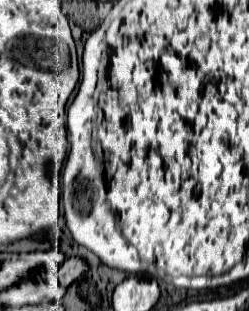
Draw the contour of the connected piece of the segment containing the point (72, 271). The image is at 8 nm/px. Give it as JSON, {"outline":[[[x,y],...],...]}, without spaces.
{"outline":[[[69,257],[65,263],[63,263],[63,267],[61,267],[61,271],[59,271],[59,283],[63,285],[63,287],[69,287],[73,281],[77,281],[81,275],[85,275],[89,271],[89,265],[87,265],[87,261],[85,259],[81,259],[81,257]]]}

